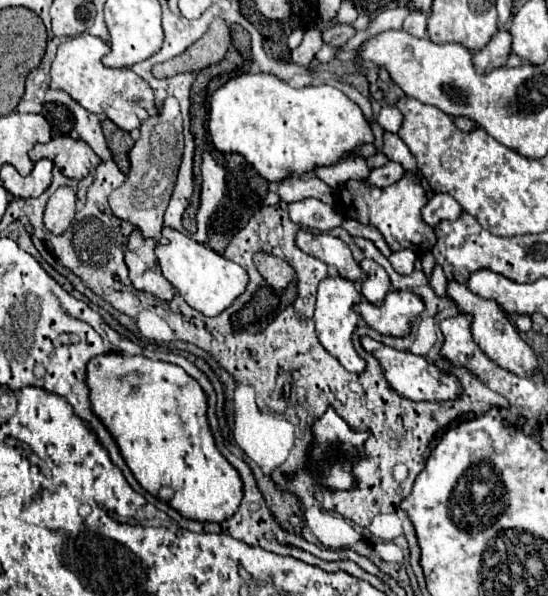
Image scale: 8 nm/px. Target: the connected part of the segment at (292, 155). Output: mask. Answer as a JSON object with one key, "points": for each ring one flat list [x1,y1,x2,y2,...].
{"points":[[242,74,228,80,210,96,210,138,220,152,238,152,248,164,268,182,284,182,292,176,312,172,318,166,332,166,344,158,356,156,360,144,374,142,370,124,360,106,352,102,338,88,320,84,306,88,292,88,272,74]]}

